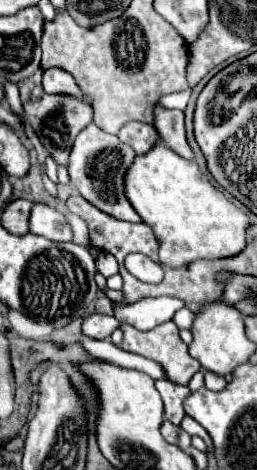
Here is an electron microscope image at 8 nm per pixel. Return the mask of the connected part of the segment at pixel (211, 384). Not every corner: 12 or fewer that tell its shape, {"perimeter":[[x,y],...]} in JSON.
{"perimeter":[[204,370],[208,390],[222,390],[226,380]]}

